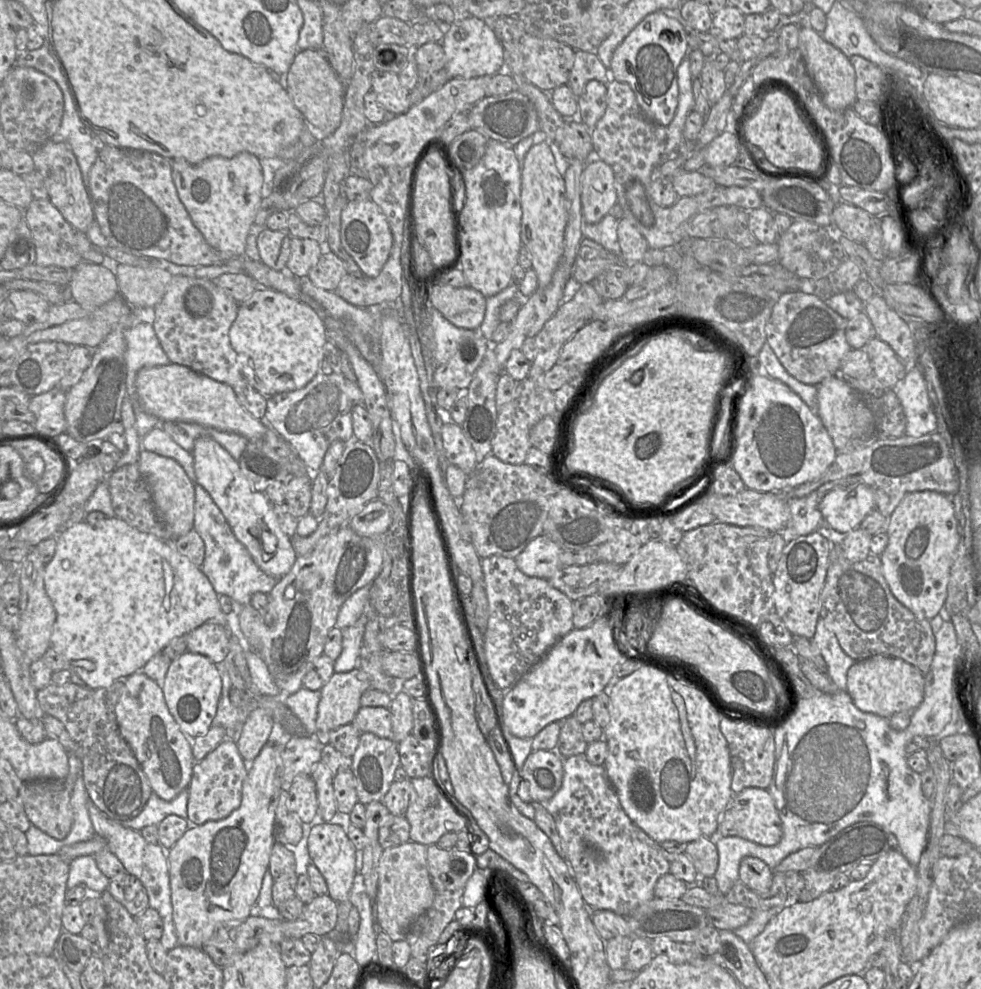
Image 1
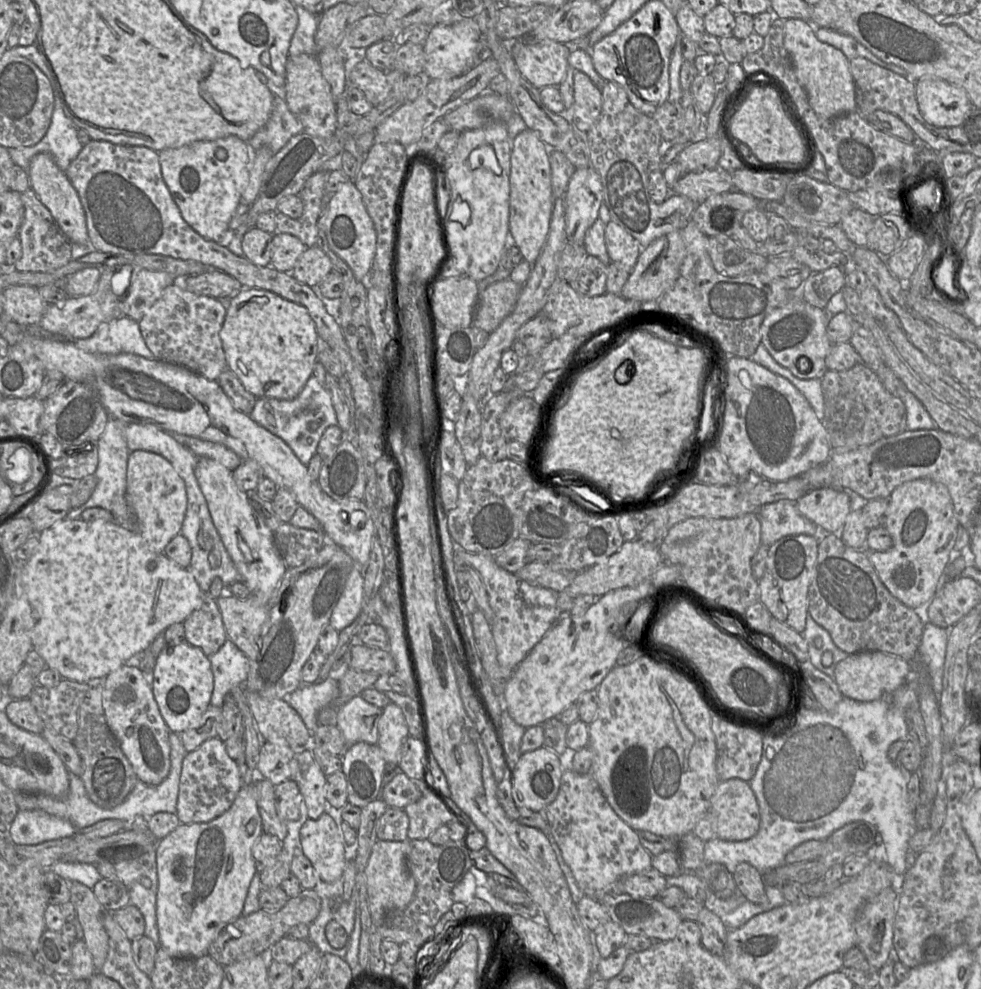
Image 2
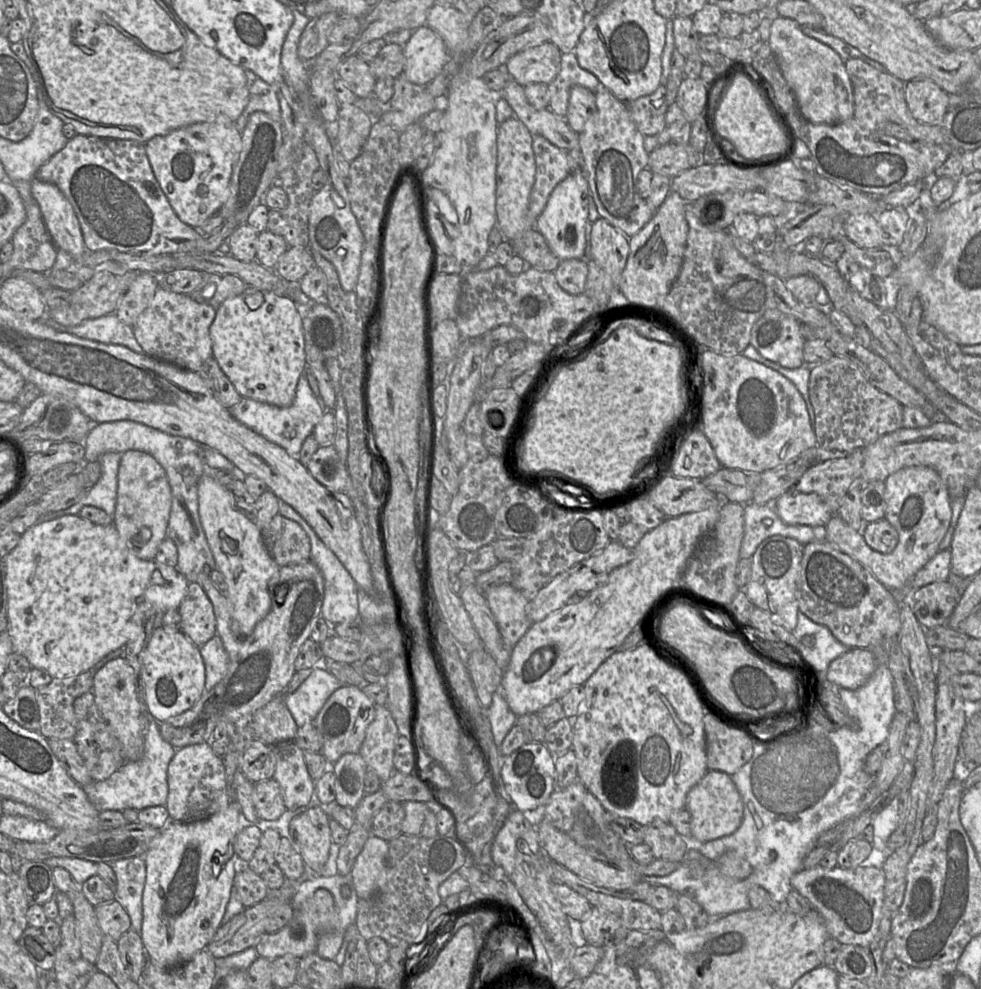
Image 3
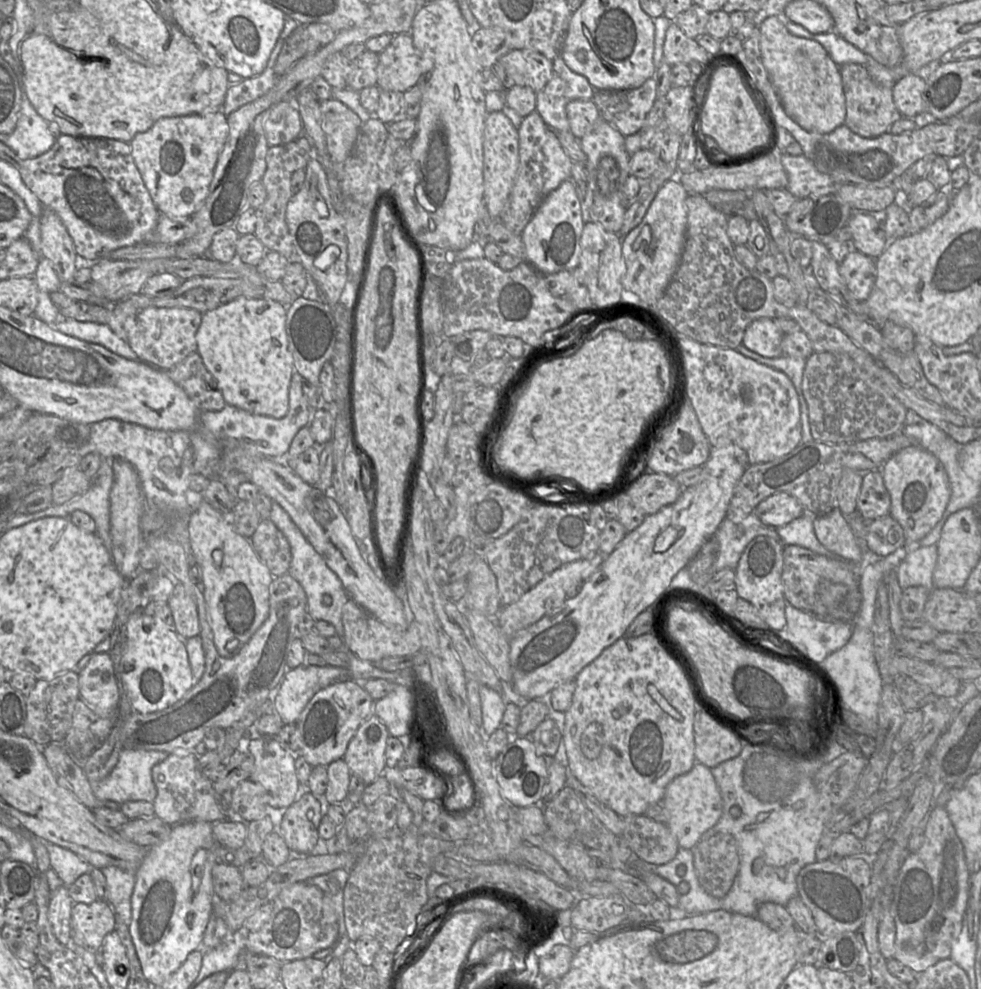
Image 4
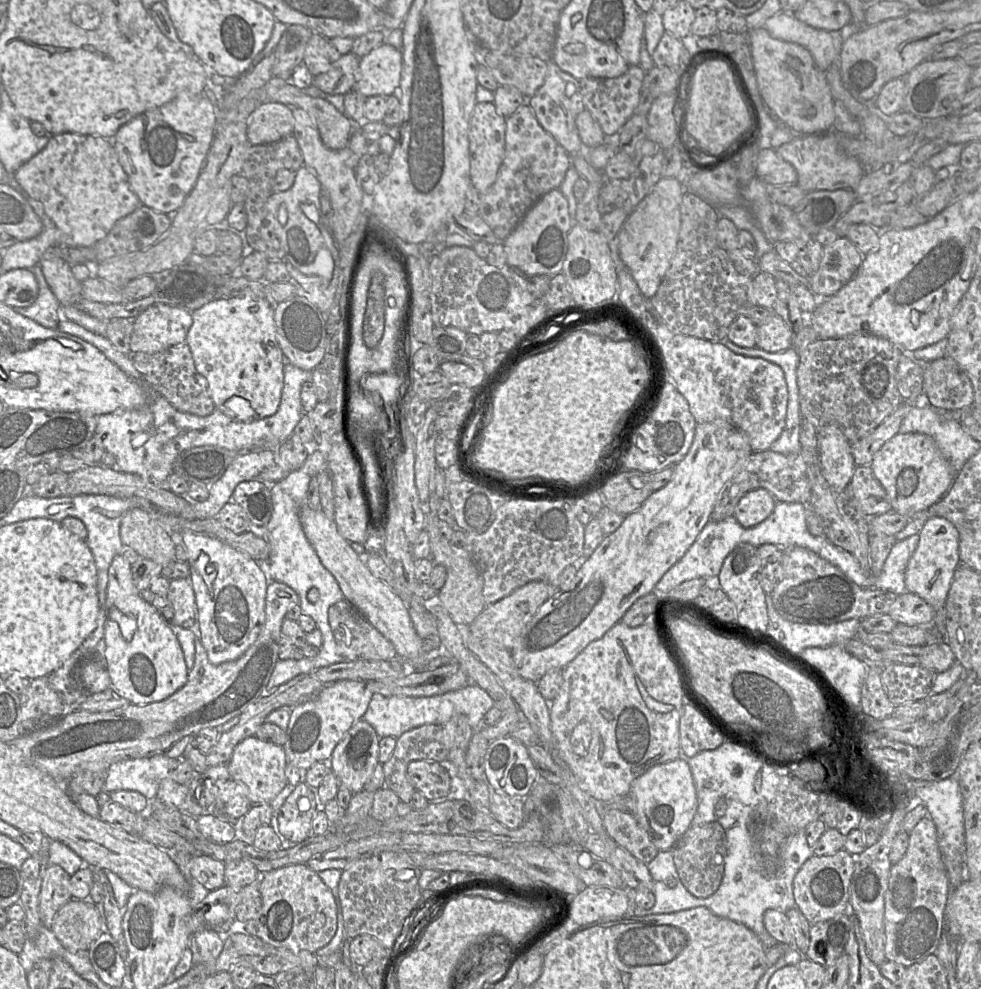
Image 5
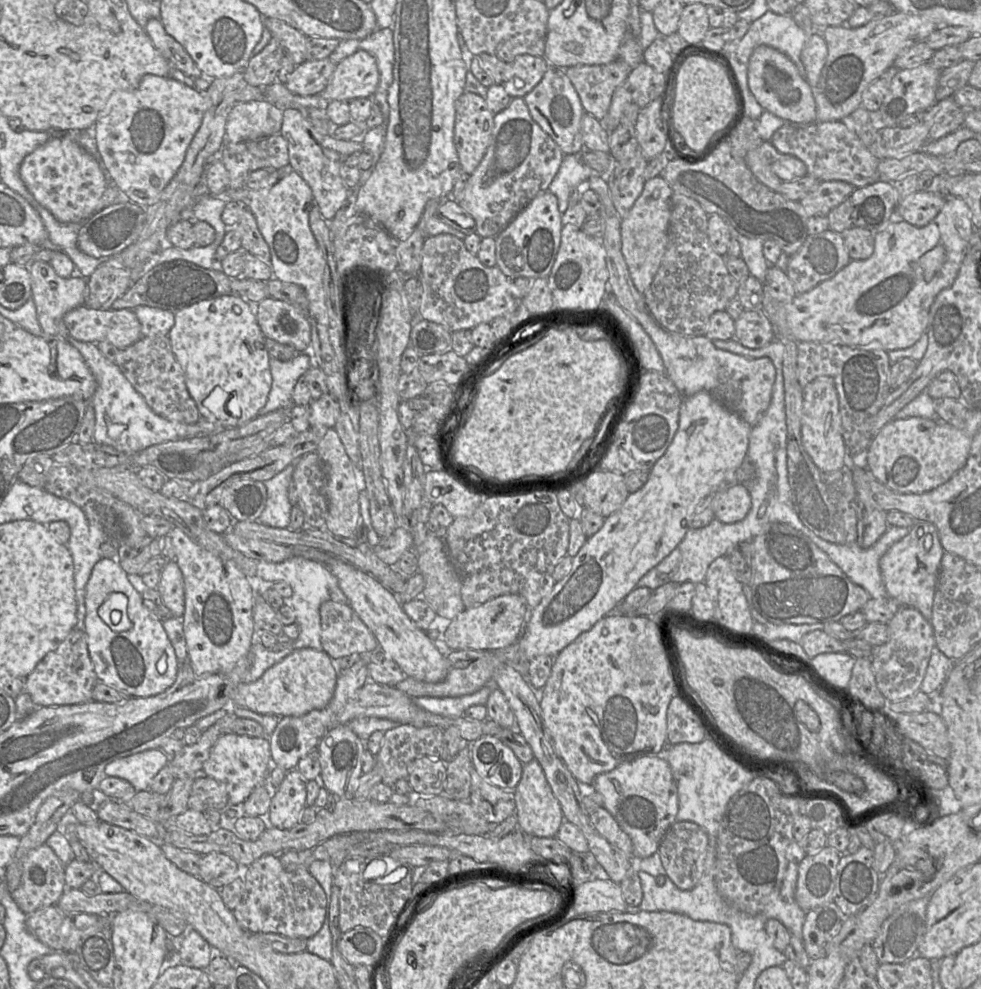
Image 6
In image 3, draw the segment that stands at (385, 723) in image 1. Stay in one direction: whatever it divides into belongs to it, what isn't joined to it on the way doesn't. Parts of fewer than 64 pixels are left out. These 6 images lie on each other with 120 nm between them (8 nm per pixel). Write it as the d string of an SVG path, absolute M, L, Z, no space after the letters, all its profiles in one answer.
M342 685L328 698L317 717L312 721L316 730L323 737L320 753L330 762L335 763L347 753L358 753L365 738L367 727L374 720L375 703L358 686Z

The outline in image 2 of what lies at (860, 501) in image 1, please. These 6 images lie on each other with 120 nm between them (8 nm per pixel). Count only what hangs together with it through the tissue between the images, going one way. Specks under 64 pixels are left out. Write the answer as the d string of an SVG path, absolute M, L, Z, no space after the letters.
M838 488L811 490L796 501L796 506L801 515L830 533L843 529L852 510L850 494Z

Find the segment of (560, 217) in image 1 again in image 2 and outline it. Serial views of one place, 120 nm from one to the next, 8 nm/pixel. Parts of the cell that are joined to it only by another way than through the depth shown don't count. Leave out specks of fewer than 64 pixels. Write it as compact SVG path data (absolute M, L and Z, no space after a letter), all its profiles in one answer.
M525 129L512 140L509 183L510 239L519 248L524 260L532 265L549 233L554 198L546 144L530 129Z

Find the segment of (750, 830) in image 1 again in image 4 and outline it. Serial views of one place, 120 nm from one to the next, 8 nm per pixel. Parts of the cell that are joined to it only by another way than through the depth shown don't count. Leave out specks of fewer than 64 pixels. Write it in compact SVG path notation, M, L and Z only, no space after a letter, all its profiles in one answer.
M696 762L692 769L675 777L666 787L661 801L668 813L666 826L676 837L679 847L692 849L702 835L720 819L723 802L711 769Z

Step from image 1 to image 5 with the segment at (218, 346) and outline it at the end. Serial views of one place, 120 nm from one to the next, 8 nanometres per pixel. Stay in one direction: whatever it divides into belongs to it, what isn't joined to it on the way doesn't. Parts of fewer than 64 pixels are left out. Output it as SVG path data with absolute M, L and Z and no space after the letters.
M153 305L134 319L130 352L152 354L183 344L192 323L192 314L186 310Z

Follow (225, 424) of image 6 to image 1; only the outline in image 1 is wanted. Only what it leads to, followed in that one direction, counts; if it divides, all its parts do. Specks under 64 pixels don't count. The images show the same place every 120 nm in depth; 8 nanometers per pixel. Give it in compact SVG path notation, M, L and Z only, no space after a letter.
M258 289L247 300L239 303L229 338L237 353L244 379L266 397L305 387L318 373L321 362L325 359L324 347L328 342L323 321L311 307L270 289Z

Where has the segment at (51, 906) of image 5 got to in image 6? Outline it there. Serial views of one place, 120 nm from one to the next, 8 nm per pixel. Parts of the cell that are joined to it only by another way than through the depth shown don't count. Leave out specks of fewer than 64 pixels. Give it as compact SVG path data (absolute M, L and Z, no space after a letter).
M47 843L29 850L22 858L19 886L10 892L25 914L54 906L67 889L65 865Z

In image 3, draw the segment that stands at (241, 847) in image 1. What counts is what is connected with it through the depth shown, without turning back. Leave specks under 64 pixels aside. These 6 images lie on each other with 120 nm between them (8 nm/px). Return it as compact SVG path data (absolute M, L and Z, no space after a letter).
M235 801L225 807L222 811L203 820L187 821L187 822L169 822L157 837L155 842L144 853L143 858L146 865L146 880L142 896L143 920L141 928L141 939L146 952L147 960L151 961L155 966L168 969L182 964L191 959L200 950L206 949L215 933L222 925L222 919L232 894L234 878L237 871L247 866L248 863L240 859L234 851L234 840L237 834L245 827L254 825L248 821L241 812L238 803Z

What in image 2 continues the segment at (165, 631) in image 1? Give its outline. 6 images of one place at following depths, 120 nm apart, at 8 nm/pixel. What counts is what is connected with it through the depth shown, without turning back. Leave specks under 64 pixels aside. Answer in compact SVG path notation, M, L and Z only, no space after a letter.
M65 518L38 533L37 536L39 539L37 551L25 562L22 572L23 585L36 618L31 640L33 650L44 659L48 668L59 672L64 679L81 683L87 683L93 679L104 679L109 673L125 664L131 656L147 648L161 631L165 631L173 623L183 623L201 605L202 590L188 569L180 567L164 553L151 551L136 530L128 529L115 521Z

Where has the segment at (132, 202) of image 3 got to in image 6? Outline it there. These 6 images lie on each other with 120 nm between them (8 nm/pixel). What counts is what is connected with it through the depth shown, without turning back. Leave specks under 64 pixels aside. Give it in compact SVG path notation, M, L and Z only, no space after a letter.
M55 132L49 141L24 158L19 174L35 200L61 223L81 223L105 208L103 193L107 185L106 178L96 158L76 141L75 132Z

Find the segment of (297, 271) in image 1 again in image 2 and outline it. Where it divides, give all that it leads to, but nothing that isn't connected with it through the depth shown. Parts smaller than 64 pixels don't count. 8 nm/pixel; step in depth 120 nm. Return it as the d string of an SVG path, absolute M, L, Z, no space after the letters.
M287 233L273 234L270 266L290 273L299 257L308 247L296 236Z

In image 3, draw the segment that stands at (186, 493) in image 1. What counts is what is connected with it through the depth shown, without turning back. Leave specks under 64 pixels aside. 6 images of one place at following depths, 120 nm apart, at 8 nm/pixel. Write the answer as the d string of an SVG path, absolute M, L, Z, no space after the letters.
M136 450L122 453L113 525L129 551L138 558L154 559L158 546L167 538L171 505L172 492L166 472L155 458Z

